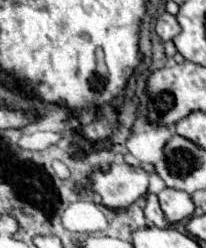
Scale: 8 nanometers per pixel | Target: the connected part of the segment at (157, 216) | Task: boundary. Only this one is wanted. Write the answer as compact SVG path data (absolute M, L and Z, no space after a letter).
M148 193L148 203L146 203L146 209L144 209L144 213L146 213L146 219L148 221L152 221L156 227L160 227L160 229L168 229L168 227L172 227L172 223L170 221L166 221L166 217L164 217L164 213L162 213L162 209L160 209L160 205L158 205L158 197L154 195L154 193Z

